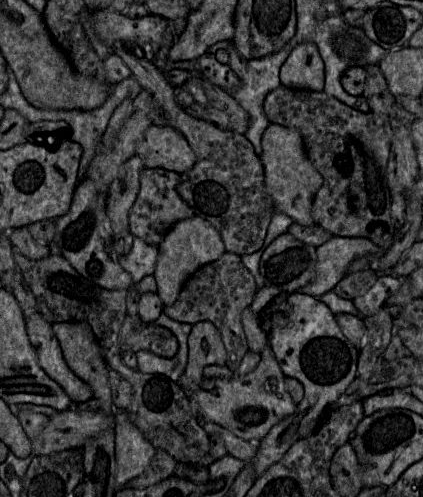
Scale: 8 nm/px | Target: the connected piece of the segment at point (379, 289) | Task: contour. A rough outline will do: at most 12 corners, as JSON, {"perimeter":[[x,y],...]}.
{"perimeter":[[378,274],[352,300],[361,317],[373,316],[399,289],[402,278]]}

